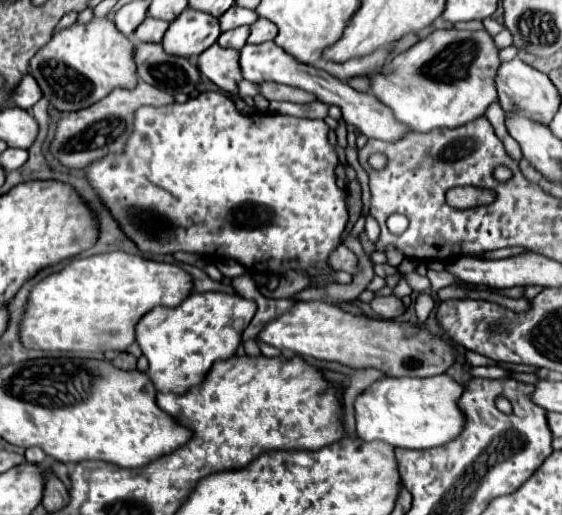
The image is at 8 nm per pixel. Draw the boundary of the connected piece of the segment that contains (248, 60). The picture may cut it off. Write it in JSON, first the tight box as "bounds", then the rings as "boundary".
{"bounds":[239,41,411,141],"boundary":[[[273,41],[269,43],[261,43],[261,45],[245,45],[241,49],[241,59],[239,59],[243,77],[247,81],[275,81],[275,83],[285,83],[291,87],[299,87],[305,91],[311,91],[313,95],[317,95],[319,101],[327,103],[327,105],[339,105],[343,111],[343,119],[357,127],[365,137],[373,137],[373,139],[381,139],[381,141],[393,141],[393,139],[403,139],[403,135],[411,133],[411,127],[403,127],[403,123],[397,123],[397,119],[391,115],[391,109],[383,103],[379,103],[379,99],[375,99],[375,95],[371,93],[359,93],[355,89],[351,89],[345,81],[335,79],[331,75],[327,75],[321,69],[315,69],[311,65],[299,63],[297,59],[293,59],[291,55],[287,55],[281,47],[277,47]]]}

